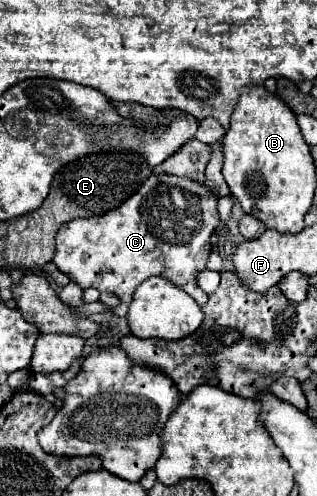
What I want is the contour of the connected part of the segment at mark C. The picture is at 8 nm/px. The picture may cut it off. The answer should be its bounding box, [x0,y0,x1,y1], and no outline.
[53,175,221,317]

